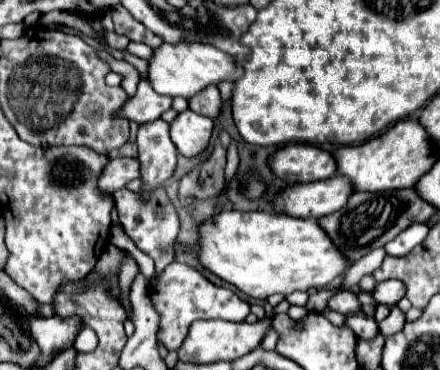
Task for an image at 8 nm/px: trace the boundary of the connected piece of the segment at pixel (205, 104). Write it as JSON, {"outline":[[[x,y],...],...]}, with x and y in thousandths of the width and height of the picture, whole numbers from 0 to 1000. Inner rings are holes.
{"outline":[[[491,232],[468,238],[464,249],[445,254],[427,276],[432,276],[432,297],[441,297],[441,303],[450,303],[459,314],[473,314],[482,324],[491,324],[505,308],[505,254],[500,254],[500,243]]]}

